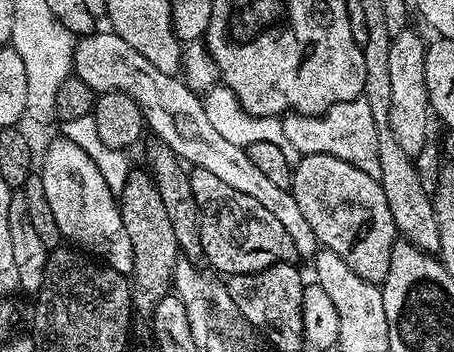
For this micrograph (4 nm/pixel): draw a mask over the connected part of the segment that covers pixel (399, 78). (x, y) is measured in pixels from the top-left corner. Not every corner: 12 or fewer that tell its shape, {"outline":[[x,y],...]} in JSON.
{"outline":[[413,28],[390,38],[396,143],[414,159],[432,122],[427,42]]}

